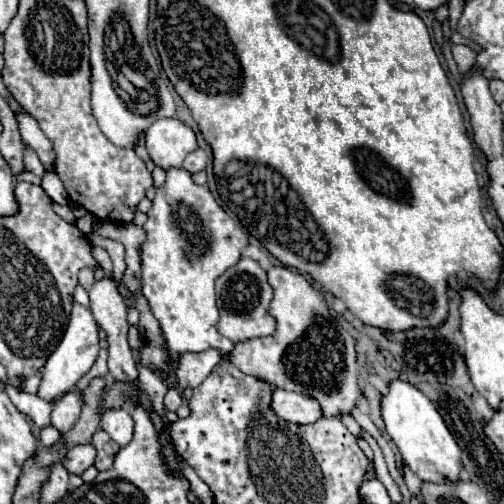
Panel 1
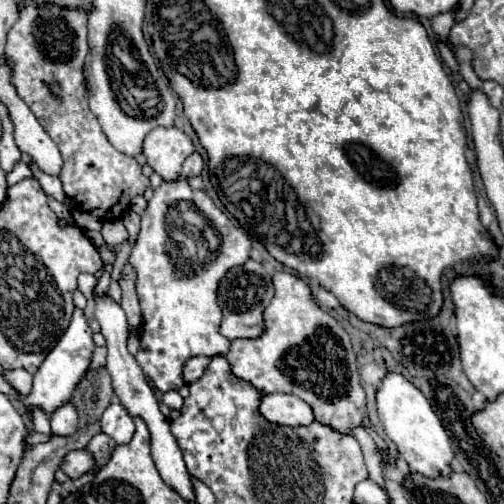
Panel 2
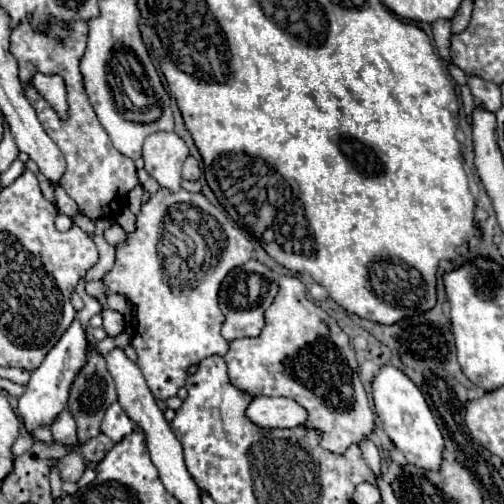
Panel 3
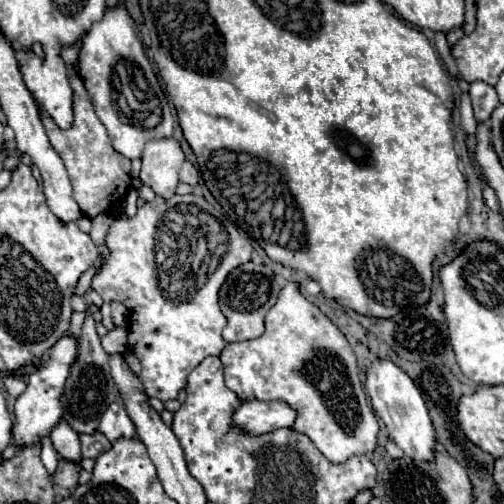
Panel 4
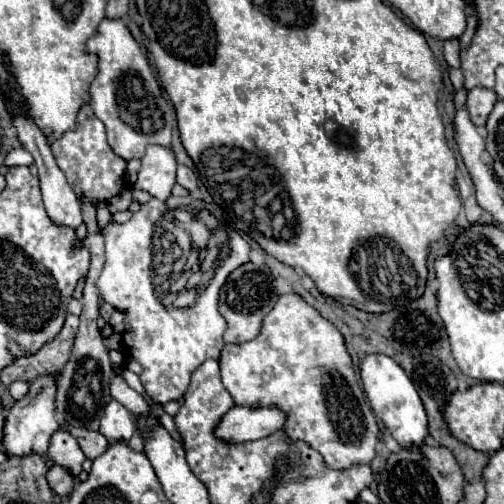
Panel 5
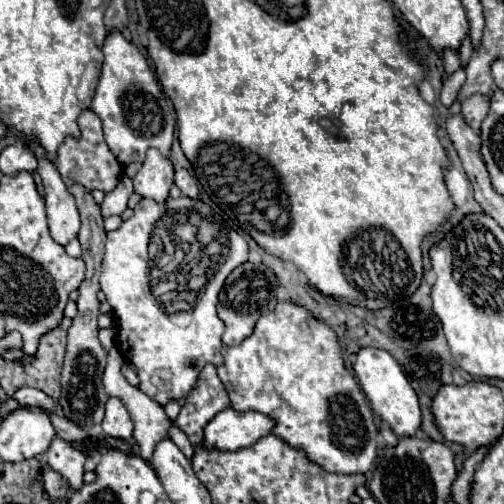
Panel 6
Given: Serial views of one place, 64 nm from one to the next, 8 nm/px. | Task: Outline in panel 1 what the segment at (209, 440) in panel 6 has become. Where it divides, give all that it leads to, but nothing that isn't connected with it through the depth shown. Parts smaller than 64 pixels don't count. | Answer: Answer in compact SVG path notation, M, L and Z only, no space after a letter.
M274 390L270 408L278 418L294 424L312 424L322 418L316 400L308 400L306 396L288 390Z

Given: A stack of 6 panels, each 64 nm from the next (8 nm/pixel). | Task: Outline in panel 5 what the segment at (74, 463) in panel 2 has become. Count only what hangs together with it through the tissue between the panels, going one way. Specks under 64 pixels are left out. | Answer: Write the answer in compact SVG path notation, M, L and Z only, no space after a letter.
M52 466L48 470L48 474L46 474L46 480L48 480L52 492L58 494L58 496L66 496L66 494L72 492L74 478L64 468L60 468L60 466Z

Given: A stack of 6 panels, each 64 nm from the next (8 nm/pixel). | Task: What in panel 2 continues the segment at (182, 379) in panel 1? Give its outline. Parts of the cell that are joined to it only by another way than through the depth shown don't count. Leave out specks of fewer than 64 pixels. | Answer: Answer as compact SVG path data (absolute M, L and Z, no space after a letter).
M196 356L196 358L188 360L188 364L184 366L184 380L186 380L186 384L190 384L190 382L194 382L194 380L198 380L202 376L208 360L210 358L204 358L204 356Z

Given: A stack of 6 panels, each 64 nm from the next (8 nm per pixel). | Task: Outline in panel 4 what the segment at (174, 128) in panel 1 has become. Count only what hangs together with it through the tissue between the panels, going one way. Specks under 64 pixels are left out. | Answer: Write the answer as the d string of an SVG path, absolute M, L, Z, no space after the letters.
M174 138L150 140L144 146L140 180L144 186L150 186L156 192L156 196L172 198L182 162L184 154Z

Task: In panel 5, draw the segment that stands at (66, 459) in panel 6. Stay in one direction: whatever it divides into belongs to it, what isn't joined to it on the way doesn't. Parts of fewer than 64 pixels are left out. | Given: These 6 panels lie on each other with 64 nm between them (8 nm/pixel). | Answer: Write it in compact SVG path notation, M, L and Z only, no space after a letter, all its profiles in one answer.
M56 430L52 440L50 440L50 448L46 454L54 464L66 468L76 480L82 472L82 462L86 460L82 448L78 446L78 442L64 430Z

